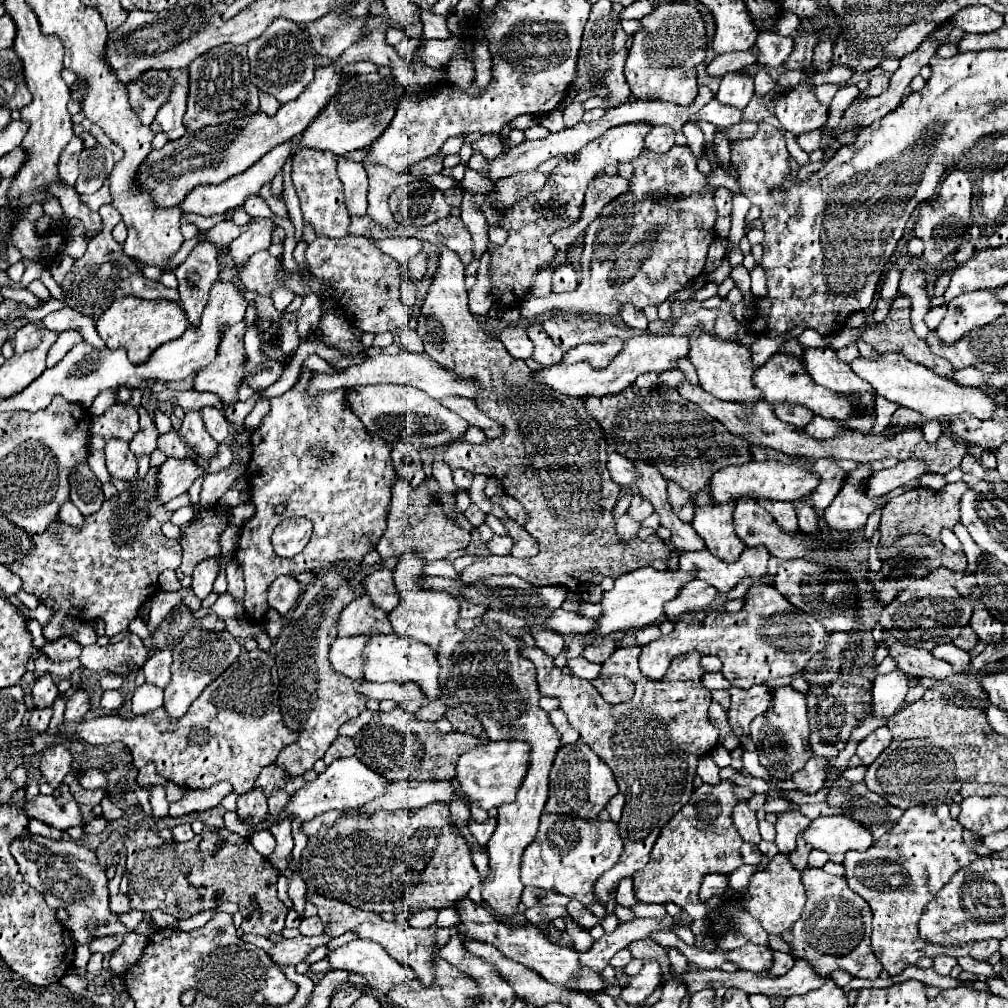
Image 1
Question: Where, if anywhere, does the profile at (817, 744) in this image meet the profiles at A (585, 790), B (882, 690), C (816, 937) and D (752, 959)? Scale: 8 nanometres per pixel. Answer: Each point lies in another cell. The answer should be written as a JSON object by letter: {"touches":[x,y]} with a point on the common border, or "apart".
{"A":"apart","B":{"touches":[871,699]},"C":"apart","D":"apart"}

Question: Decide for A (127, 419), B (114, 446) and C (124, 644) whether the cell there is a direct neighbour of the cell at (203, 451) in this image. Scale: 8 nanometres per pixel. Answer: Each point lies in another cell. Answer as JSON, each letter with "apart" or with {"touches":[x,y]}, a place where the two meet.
{"A":"apart","B":"apart","C":"apart"}

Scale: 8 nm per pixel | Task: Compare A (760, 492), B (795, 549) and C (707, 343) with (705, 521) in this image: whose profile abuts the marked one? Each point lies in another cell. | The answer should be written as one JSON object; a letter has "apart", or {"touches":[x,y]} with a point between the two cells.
{"A":{"touches":[712,502]},"B":{"touches":[733,527]},"C":"apart"}

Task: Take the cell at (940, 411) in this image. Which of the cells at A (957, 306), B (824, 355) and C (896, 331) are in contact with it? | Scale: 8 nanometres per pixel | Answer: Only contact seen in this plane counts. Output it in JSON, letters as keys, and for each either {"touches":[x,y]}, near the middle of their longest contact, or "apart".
{"A":"apart","B":{"touches":[862,379]},"C":{"touches":[916,362]}}

